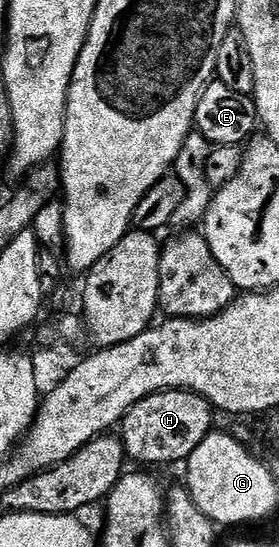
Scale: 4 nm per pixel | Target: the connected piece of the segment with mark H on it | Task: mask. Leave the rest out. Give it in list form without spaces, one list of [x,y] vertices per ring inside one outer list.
[[[166,389],[163,393],[154,393],[141,399],[123,416],[121,422],[121,438],[126,456],[132,462],[140,461],[143,464],[140,466],[143,467],[171,465],[174,461],[186,462],[187,457],[193,455],[193,451],[197,451],[201,442],[212,433],[211,413],[213,414],[213,406],[200,393],[188,393],[185,389]]]

